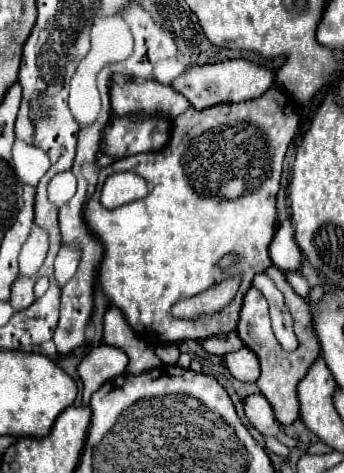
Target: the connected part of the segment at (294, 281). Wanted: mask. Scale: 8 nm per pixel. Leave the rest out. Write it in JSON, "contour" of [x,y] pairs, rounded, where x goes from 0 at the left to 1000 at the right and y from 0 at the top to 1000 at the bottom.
{"contour":[[[837,575],[831,588],[837,588],[837,596],[849,600],[855,617],[860,617],[866,626],[878,626],[884,634],[895,634],[895,626],[901,626],[901,605],[895,605],[890,588],[884,588],[878,579],[866,579],[866,575]]]}

